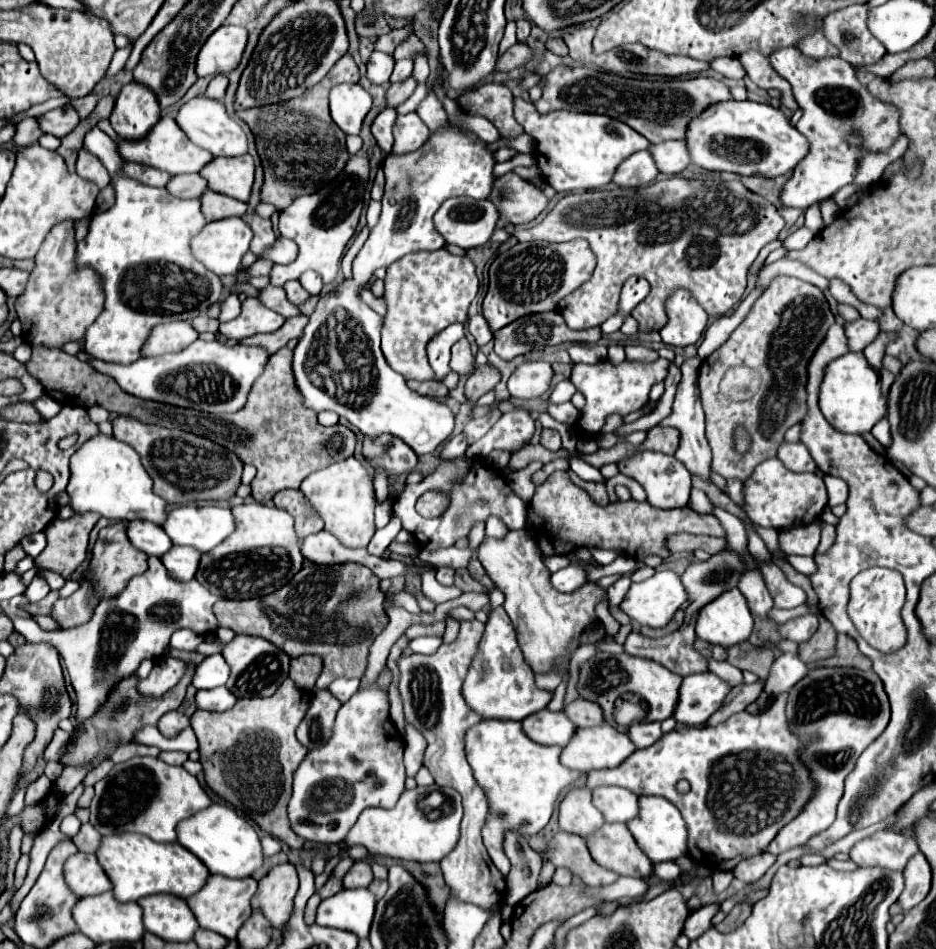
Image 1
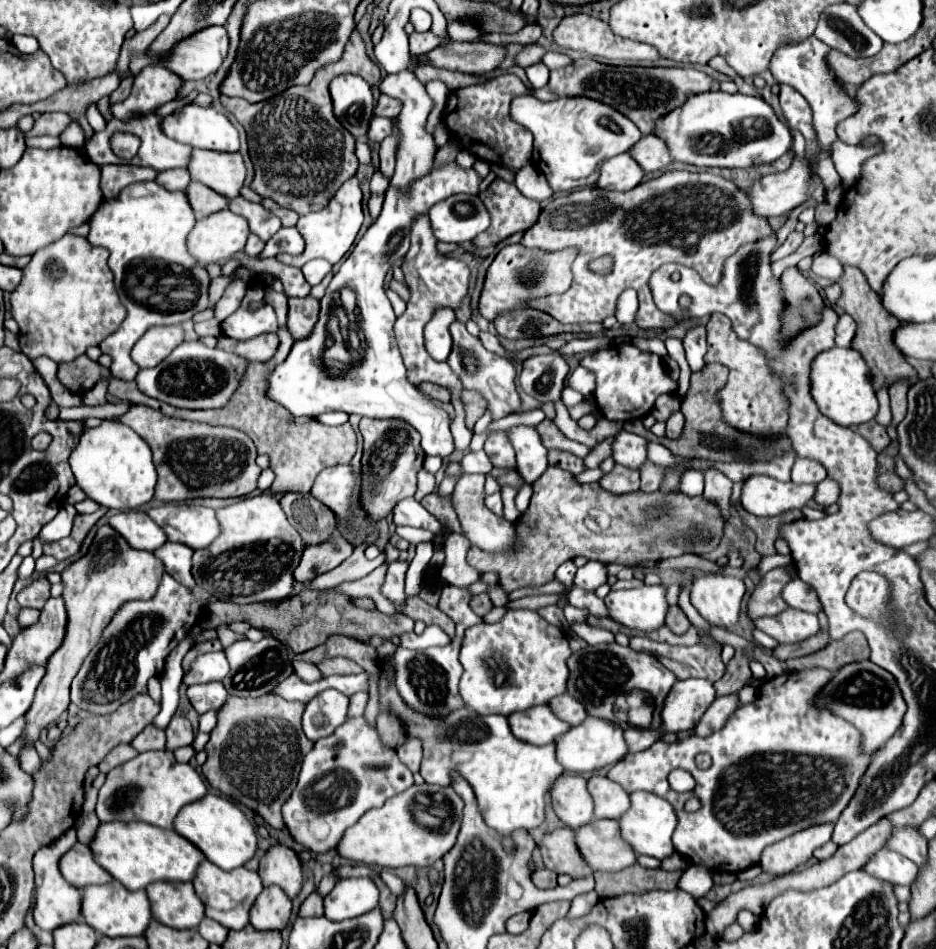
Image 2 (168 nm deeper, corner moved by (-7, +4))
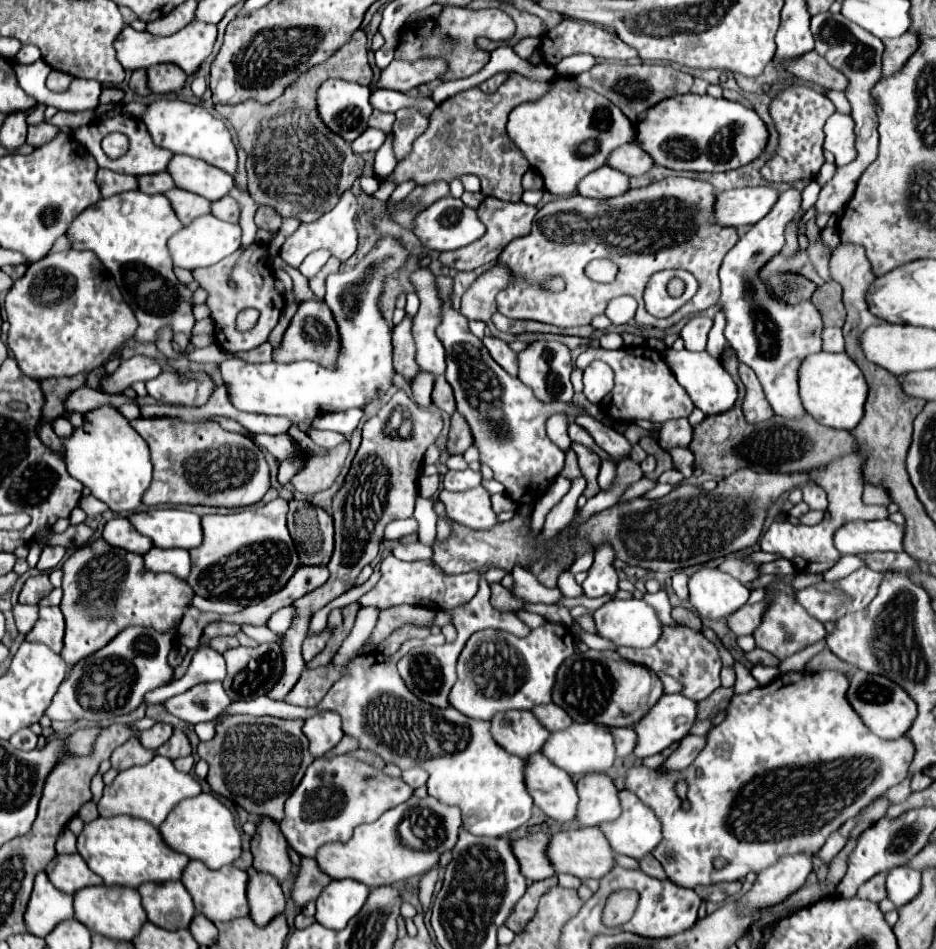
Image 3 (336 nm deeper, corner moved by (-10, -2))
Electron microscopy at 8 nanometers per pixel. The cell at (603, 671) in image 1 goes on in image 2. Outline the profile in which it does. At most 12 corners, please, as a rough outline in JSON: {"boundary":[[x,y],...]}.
{"boundary":[[618,643],[568,659],[568,693],[612,721],[620,693],[642,689],[660,713],[676,675]]}

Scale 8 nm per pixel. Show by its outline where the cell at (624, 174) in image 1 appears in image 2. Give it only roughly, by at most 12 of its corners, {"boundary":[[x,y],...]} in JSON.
{"boundary":[[622,153],[602,163],[598,187],[628,191],[644,169]]}

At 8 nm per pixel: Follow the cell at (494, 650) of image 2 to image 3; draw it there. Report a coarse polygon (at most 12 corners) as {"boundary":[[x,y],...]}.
{"boundary":[[563,625],[473,633],[449,705],[471,719],[551,703]]}

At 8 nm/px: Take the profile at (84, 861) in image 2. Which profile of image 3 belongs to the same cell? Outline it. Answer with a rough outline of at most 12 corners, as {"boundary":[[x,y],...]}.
{"boundary":[[57,855],[45,869],[65,893],[101,885],[87,863],[75,855]]}

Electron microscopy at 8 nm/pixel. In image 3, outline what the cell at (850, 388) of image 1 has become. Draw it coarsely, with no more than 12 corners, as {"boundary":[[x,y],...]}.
{"boundary":[[813,353],[799,367],[805,411],[851,431],[867,383],[847,353]]}

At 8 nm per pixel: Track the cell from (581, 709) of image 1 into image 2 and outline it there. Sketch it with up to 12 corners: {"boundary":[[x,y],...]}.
{"boundary":[[568,693],[548,705],[560,719],[580,725],[588,711]]}

